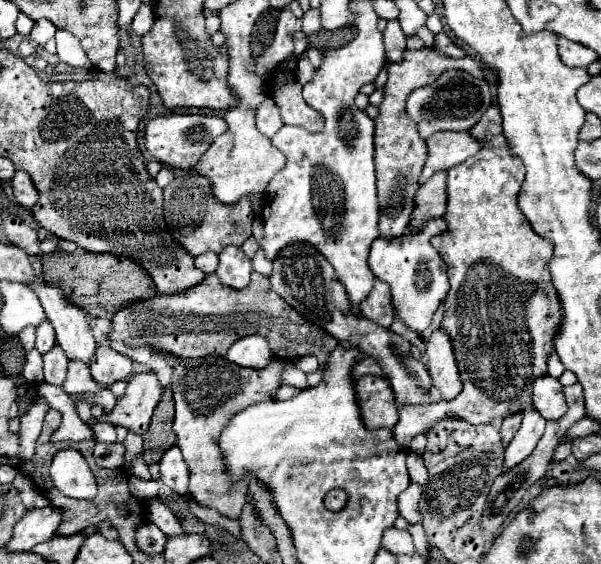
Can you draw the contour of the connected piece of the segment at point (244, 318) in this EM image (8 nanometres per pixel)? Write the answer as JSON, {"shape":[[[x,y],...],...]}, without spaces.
{"shape":[[[253,271],[251,283],[245,289],[231,289],[219,283],[215,275],[191,287],[185,293],[173,295],[155,295],[145,301],[127,305],[125,309],[113,315],[111,339],[123,341],[131,347],[149,343],[157,351],[167,351],[183,359],[191,357],[223,357],[227,349],[241,339],[243,335],[263,335],[279,359],[297,359],[303,355],[315,355],[319,365],[325,367],[329,361],[329,351],[325,351],[325,333],[315,323],[303,319],[295,309],[291,309],[279,295],[271,289],[271,283],[265,275]]]}

